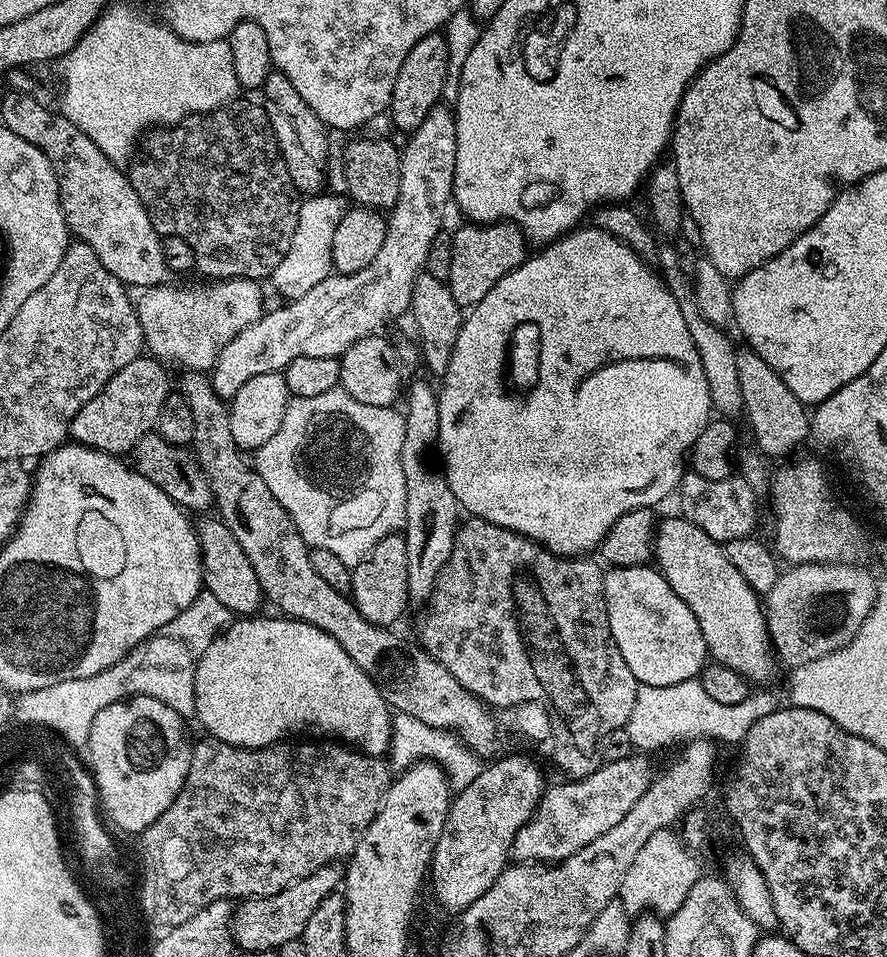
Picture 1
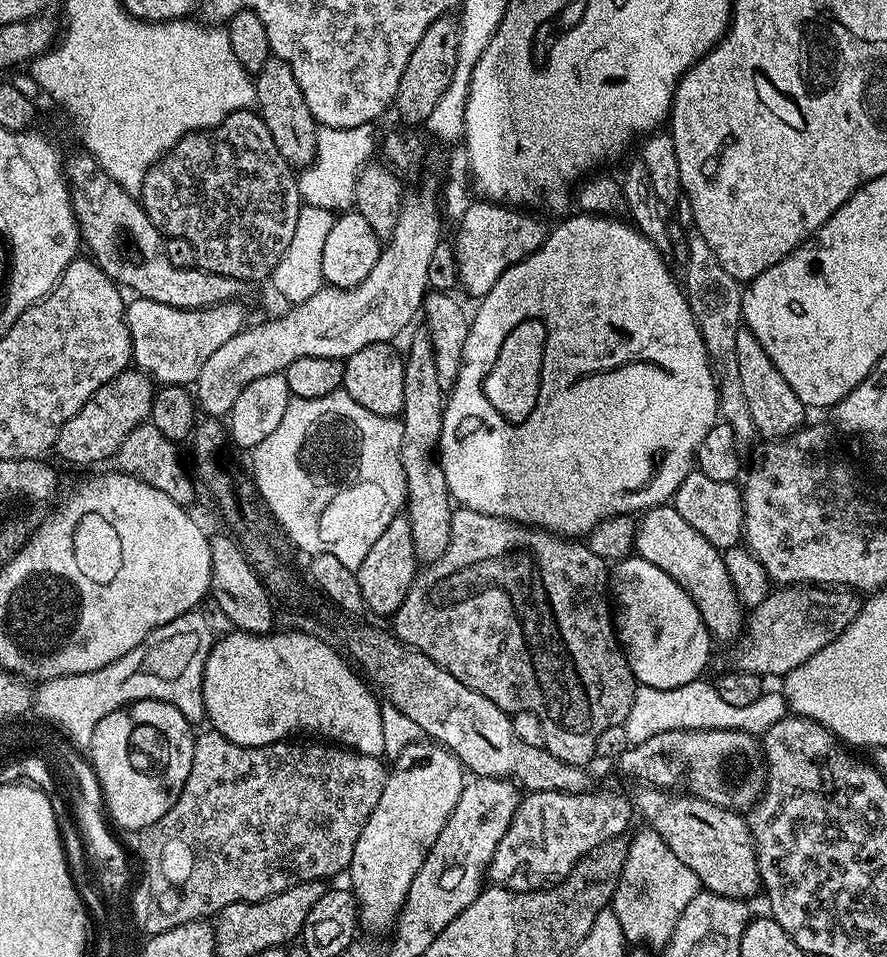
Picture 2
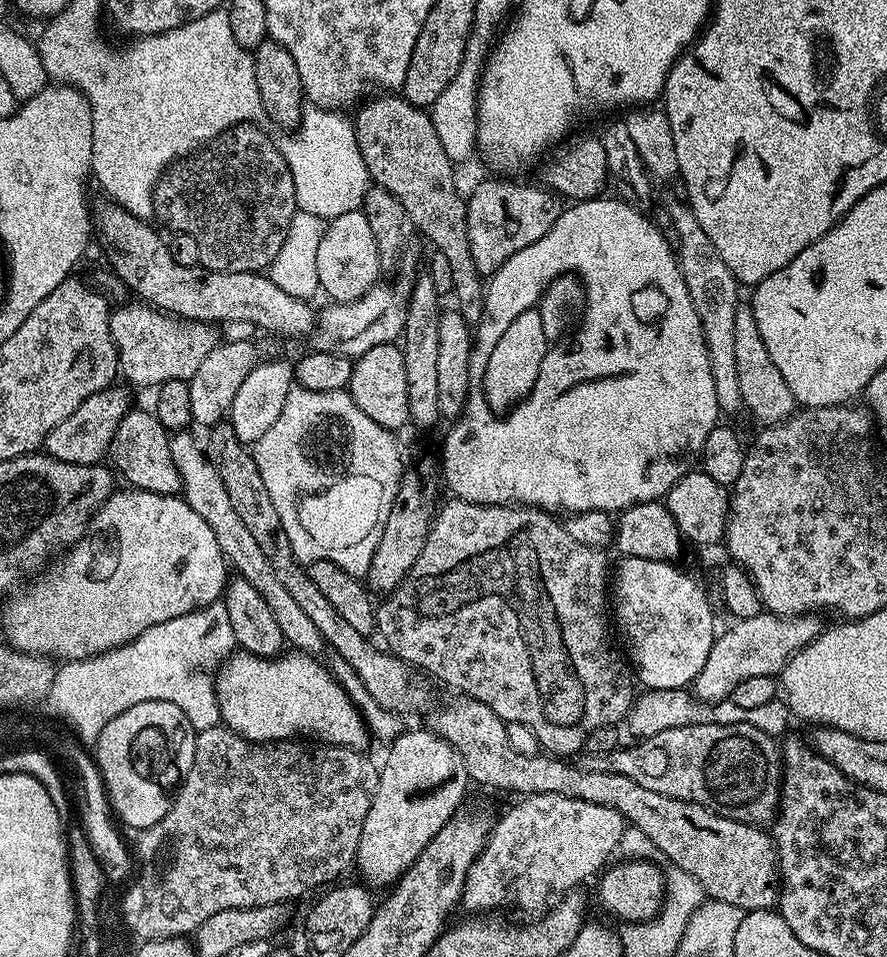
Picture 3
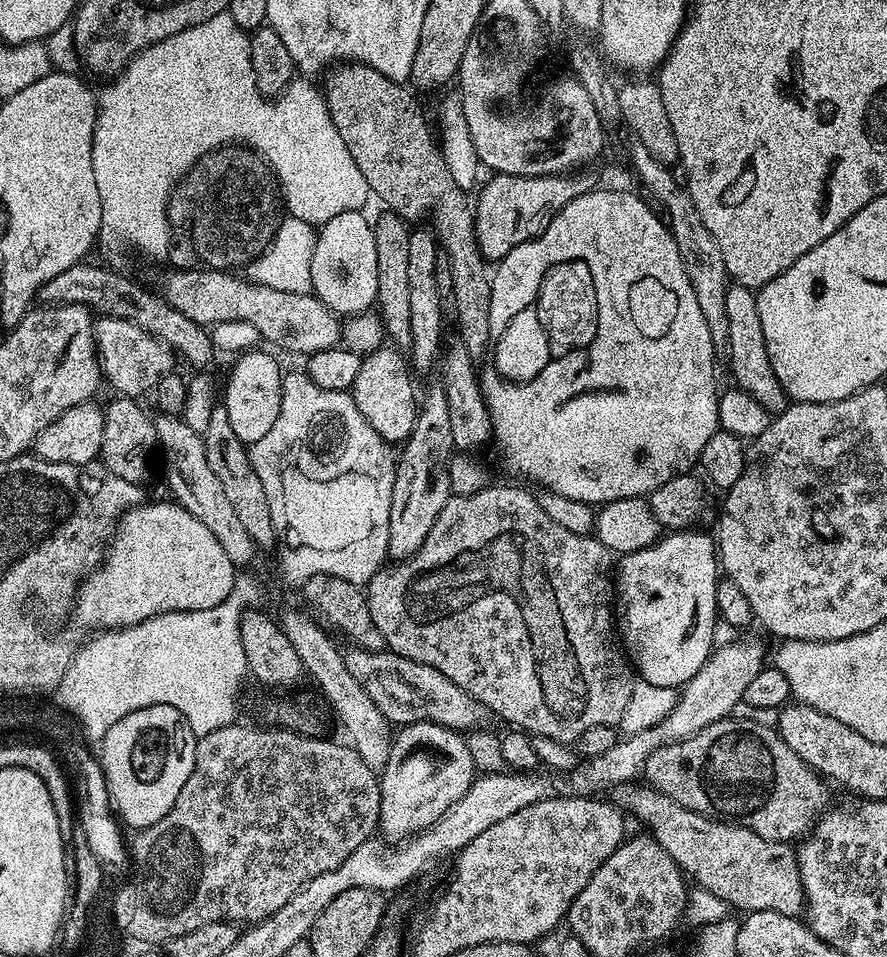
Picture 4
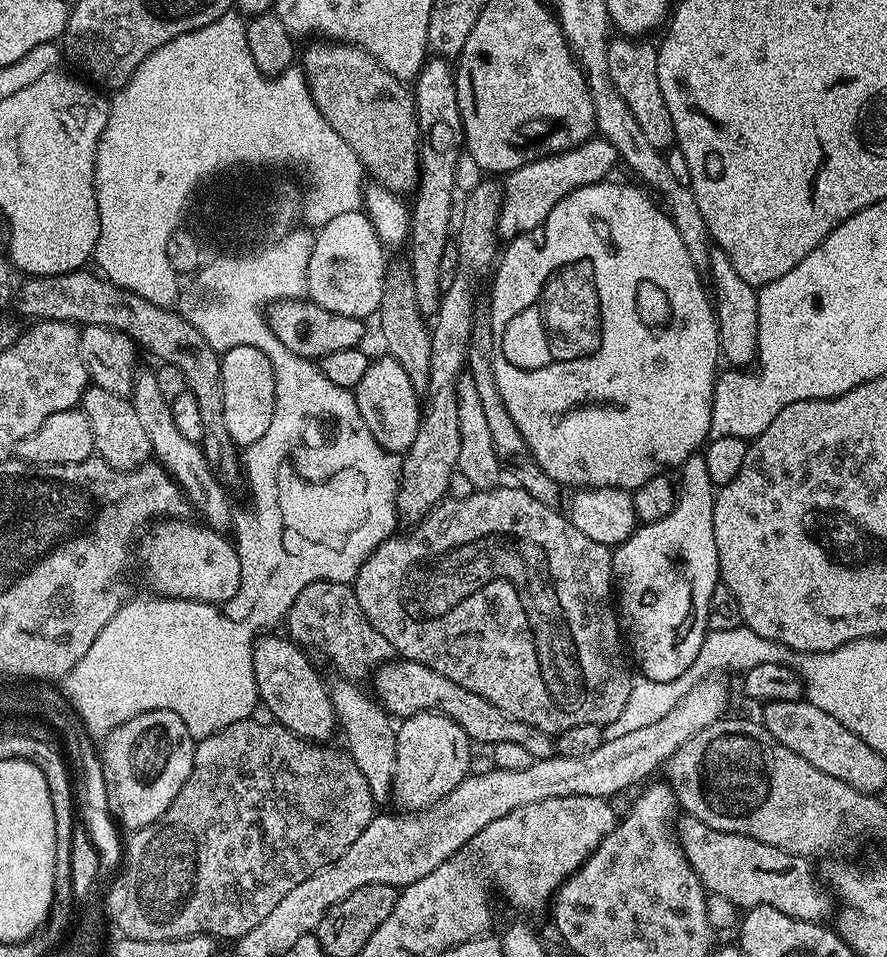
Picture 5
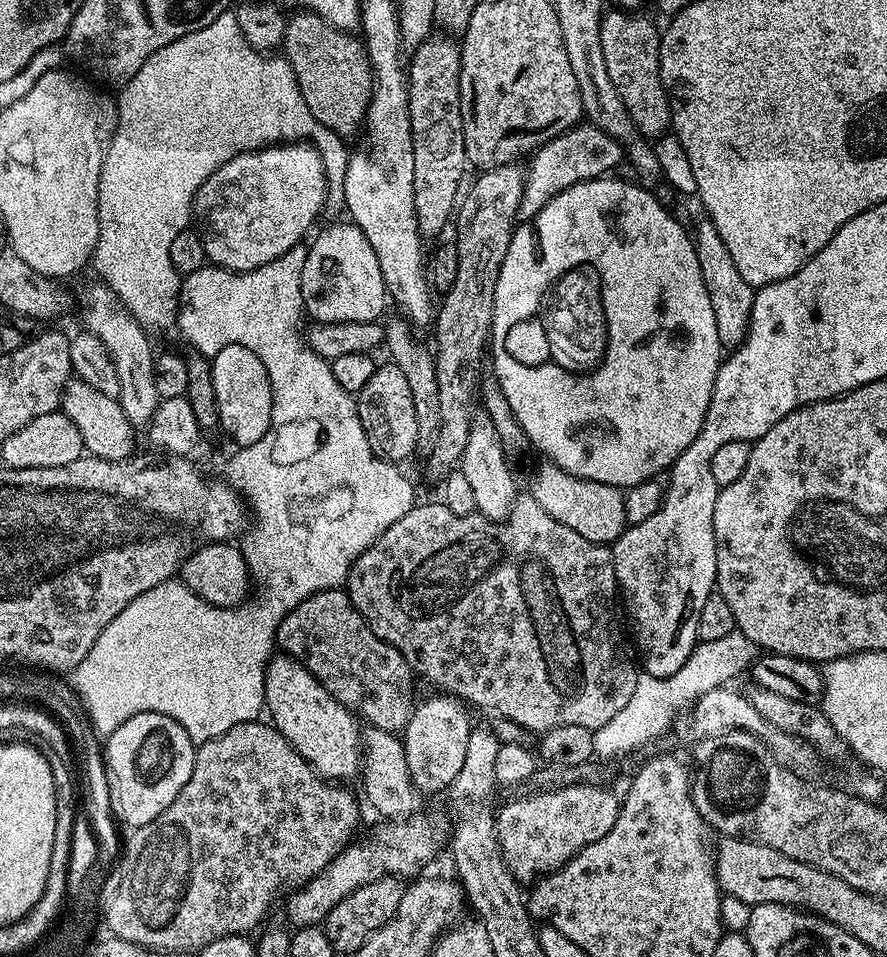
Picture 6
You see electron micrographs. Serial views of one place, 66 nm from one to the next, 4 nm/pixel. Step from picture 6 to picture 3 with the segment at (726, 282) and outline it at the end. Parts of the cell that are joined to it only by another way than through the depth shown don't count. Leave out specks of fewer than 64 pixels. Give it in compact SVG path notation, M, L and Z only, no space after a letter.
M740 306L735 315L735 365L743 407L752 411L753 418L761 420L761 425L780 424L794 415L798 408L794 394L790 394L786 378L782 378L778 366L774 366L774 358L770 358L770 350L766 350L758 322L754 322L754 314L748 306Z

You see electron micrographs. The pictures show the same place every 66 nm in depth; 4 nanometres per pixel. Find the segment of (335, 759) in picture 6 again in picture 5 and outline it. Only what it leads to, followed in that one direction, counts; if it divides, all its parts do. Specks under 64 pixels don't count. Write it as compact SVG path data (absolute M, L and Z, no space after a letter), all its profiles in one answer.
M264 634L257 639L252 650L254 658L254 678L256 694L261 705L268 707L268 712L275 723L303 740L328 742L338 728L336 711L332 705L329 685L324 685L316 668L307 660L305 649L283 635Z

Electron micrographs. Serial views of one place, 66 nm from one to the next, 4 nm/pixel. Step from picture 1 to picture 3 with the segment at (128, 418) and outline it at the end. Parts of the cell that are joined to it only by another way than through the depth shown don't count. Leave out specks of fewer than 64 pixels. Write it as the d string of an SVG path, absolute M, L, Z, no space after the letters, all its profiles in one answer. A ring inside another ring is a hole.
M117 386L103 388L98 394L90 394L70 418L58 422L54 430L44 439L42 448L47 455L55 460L71 464L99 464L109 455L112 439L122 422L122 418L130 410L128 396ZM104 456L104 457L103 457Z

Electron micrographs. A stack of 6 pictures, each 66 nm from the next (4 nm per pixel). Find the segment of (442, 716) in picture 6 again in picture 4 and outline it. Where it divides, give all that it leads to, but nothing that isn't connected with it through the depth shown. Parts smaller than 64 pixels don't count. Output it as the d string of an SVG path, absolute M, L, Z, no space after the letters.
M418 722L403 725L395 733L390 750L390 758L386 762L383 772L379 773L380 782L380 822L379 831L383 839L388 842L407 840L410 836L429 828L435 820L442 818L446 810L472 785L478 769L472 763L467 739L461 733L434 722Z

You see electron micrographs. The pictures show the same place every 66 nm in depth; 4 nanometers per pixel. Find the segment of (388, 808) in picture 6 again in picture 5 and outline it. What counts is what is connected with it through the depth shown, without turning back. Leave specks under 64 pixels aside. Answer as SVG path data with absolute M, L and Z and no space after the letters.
M343 678L337 681L336 685L331 685L330 691L339 731L344 731L344 740L348 743L346 751L358 770L362 770L362 778L366 778L366 786L370 786L370 794L374 799L377 802L387 801L392 794L392 779L396 769L397 725L393 717L370 696L368 698L353 681Z

